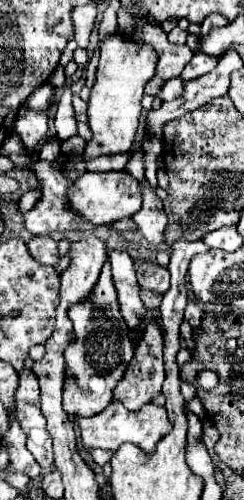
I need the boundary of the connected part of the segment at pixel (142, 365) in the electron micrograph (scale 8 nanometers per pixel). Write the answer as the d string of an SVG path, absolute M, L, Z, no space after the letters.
M150 319L144 325L142 341L134 349L134 357L132 357L130 365L126 367L124 377L118 381L118 385L114 389L114 397L120 399L126 405L126 409L140 409L144 403L152 401L160 393L164 379L166 379L166 371L164 371L164 333L160 329L160 323L156 319Z

